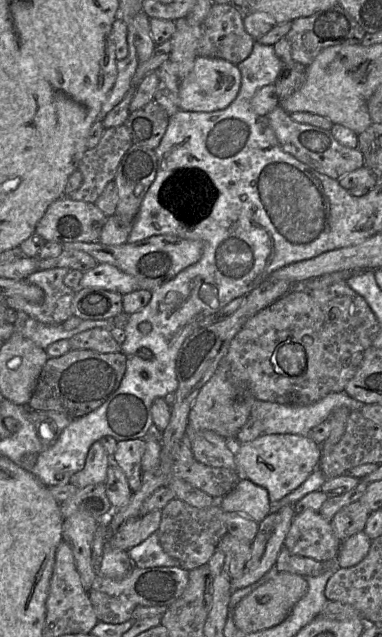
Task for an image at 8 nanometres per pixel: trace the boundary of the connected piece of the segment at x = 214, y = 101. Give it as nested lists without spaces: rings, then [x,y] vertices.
[[[197,56],[192,70],[179,84],[178,107],[192,112],[223,110],[234,101],[240,86],[241,72],[237,65],[220,58]]]

